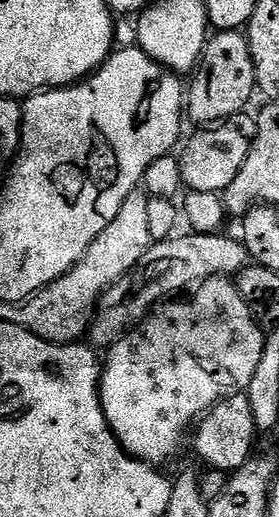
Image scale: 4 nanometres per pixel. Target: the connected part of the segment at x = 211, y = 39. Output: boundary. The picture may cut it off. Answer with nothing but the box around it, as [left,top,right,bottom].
[187,30,257,125]

